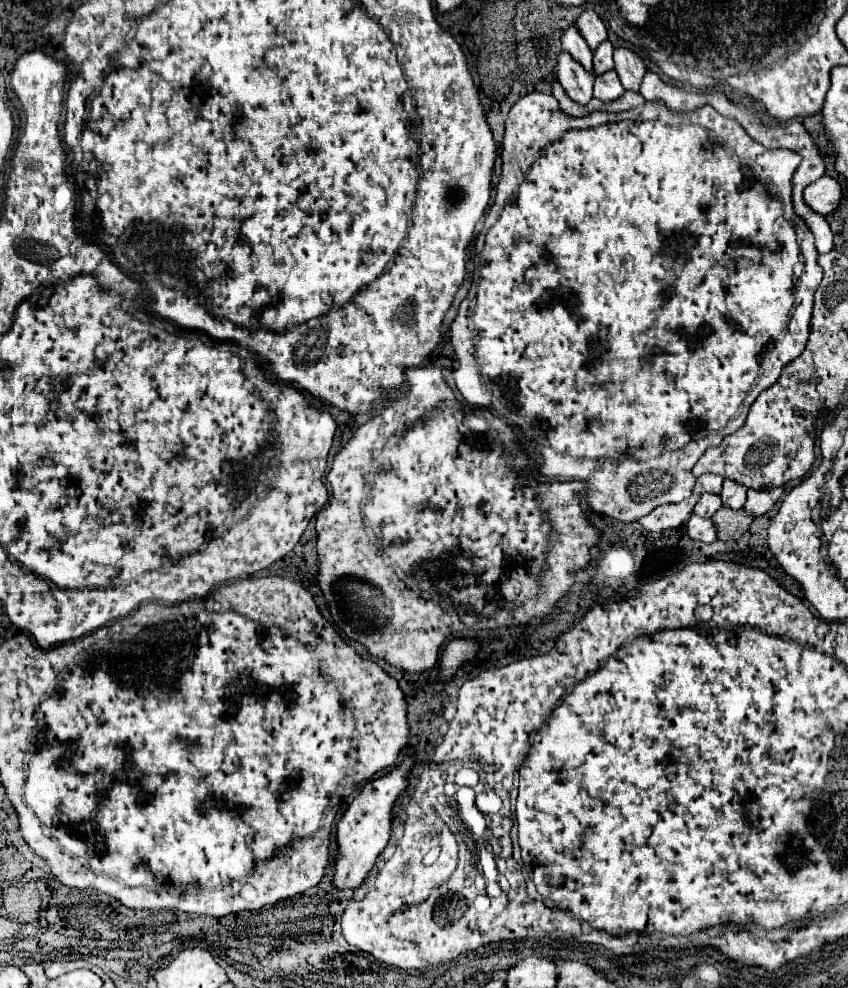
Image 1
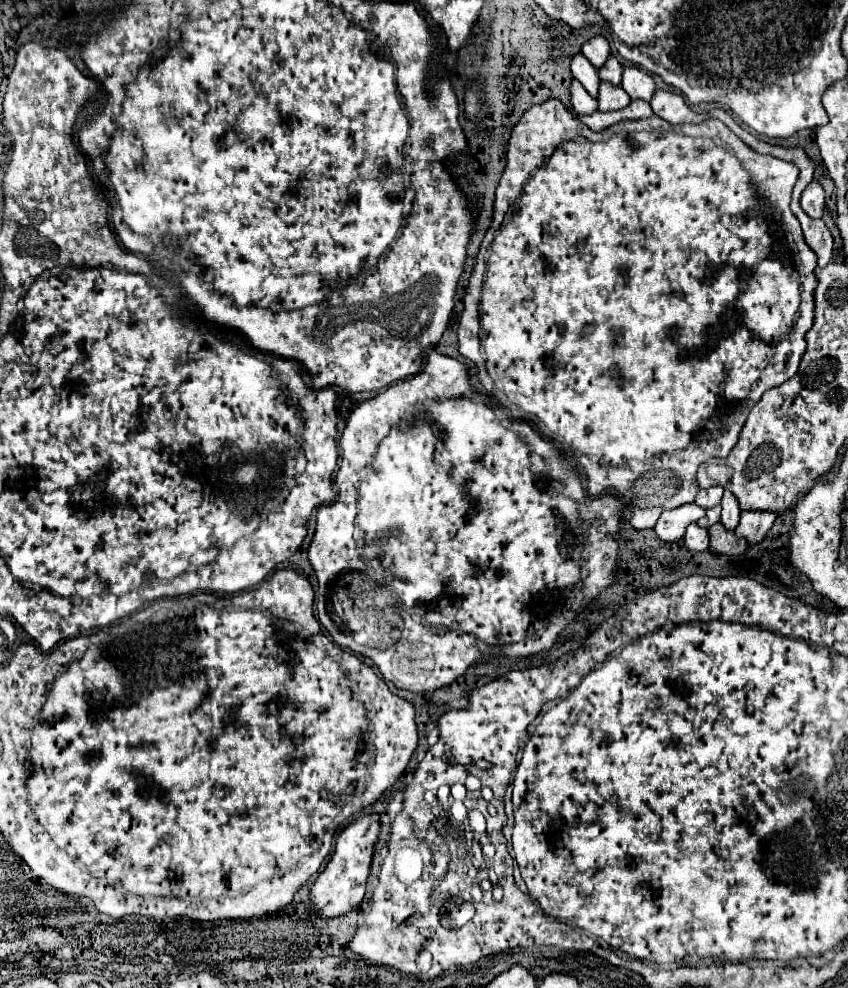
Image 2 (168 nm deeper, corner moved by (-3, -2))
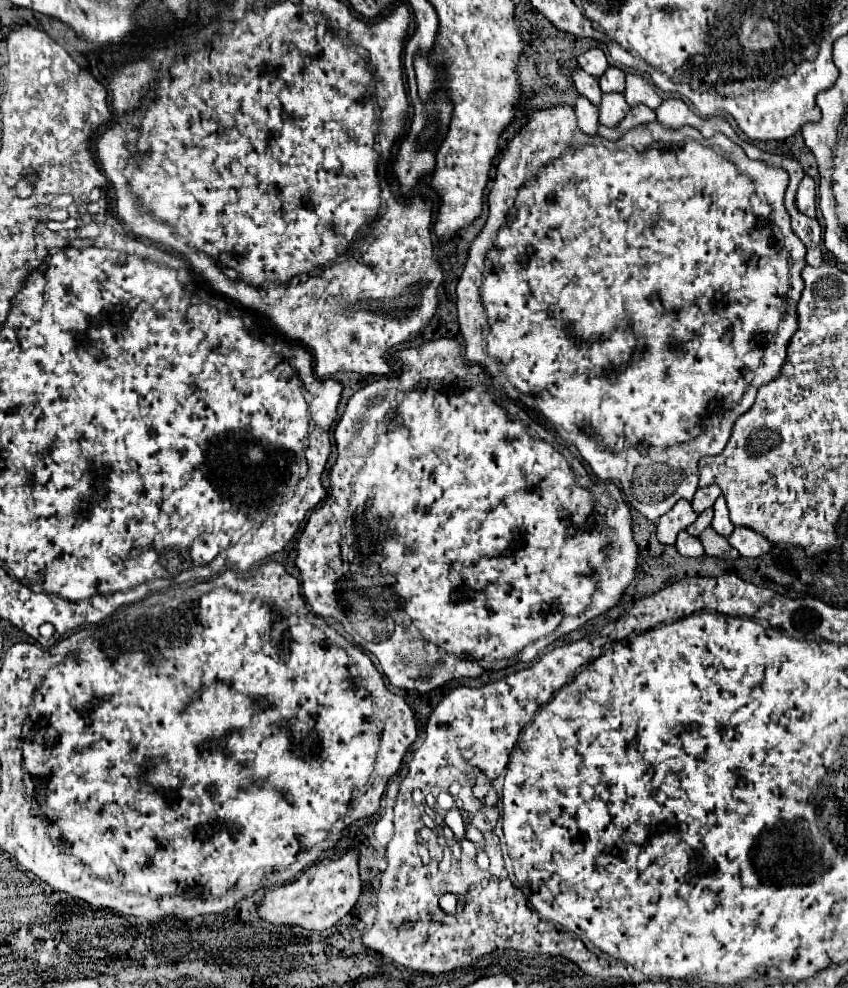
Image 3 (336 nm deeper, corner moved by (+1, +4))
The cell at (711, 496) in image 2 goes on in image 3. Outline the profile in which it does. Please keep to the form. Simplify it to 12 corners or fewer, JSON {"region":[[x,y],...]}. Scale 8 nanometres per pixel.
{"region":[[717,485],[699,487],[691,505],[697,513],[713,507],[721,495]]}

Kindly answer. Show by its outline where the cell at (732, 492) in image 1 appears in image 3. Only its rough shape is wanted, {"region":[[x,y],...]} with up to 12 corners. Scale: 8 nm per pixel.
{"region":[[723,495],[717,497],[711,527],[729,537],[735,525],[729,521],[729,511]]}

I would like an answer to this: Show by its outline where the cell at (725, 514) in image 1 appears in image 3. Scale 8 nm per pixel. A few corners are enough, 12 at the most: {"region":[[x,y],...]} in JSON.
{"region":[[713,527],[699,535],[705,555],[737,559],[739,551]]}

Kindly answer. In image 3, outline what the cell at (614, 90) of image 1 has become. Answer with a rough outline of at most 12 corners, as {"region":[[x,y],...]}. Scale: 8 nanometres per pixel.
{"region":[[621,93],[603,95],[599,121],[613,127],[629,105]]}

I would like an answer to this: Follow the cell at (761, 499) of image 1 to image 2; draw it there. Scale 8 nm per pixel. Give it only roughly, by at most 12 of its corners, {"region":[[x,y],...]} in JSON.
{"region":[[743,511],[735,535],[747,545],[767,537],[775,513]]}

